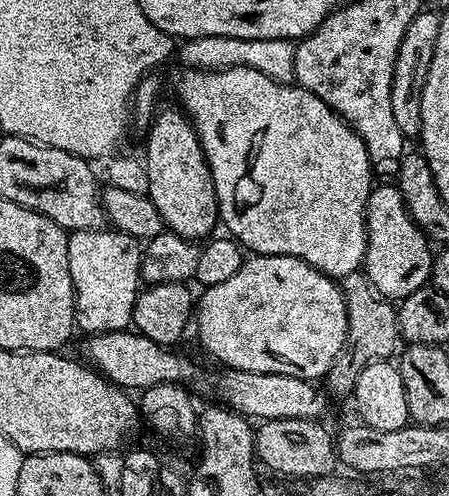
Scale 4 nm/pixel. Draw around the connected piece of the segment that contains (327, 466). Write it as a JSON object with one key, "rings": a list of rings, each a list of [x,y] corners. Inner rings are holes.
{"rings":[[[278,418],[263,420],[255,430],[254,453],[259,464],[262,463],[270,471],[278,475],[291,475],[294,479],[319,479],[322,475],[329,475],[336,467],[336,443],[329,435],[324,423],[306,418]]]}

